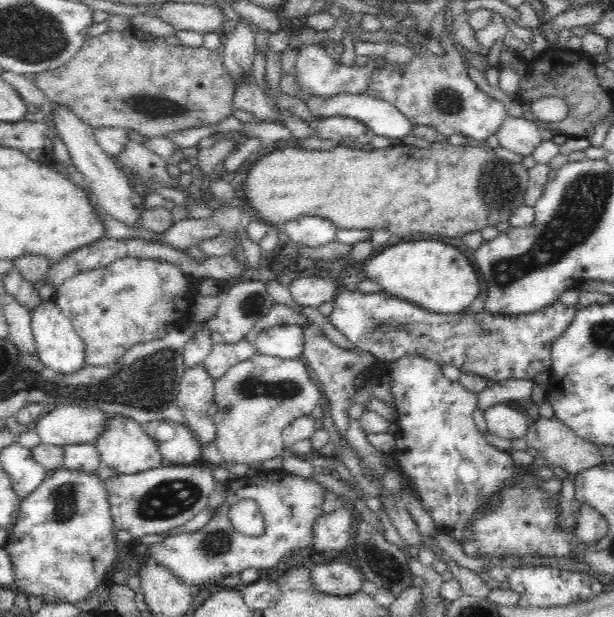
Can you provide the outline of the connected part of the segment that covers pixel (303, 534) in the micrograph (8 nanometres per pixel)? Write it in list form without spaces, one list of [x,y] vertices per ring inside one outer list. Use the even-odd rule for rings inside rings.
[[[285,469],[263,470],[235,478],[226,490],[227,500],[201,529],[175,534],[150,546],[148,557],[169,568],[190,587],[191,584],[209,584],[215,578],[227,575],[239,575],[246,568],[271,568],[294,553],[310,553],[313,526],[323,514],[323,504],[329,492],[321,482],[291,474]],[[245,498],[255,500],[263,515],[264,529],[257,536],[241,534],[229,518],[229,508]]]

